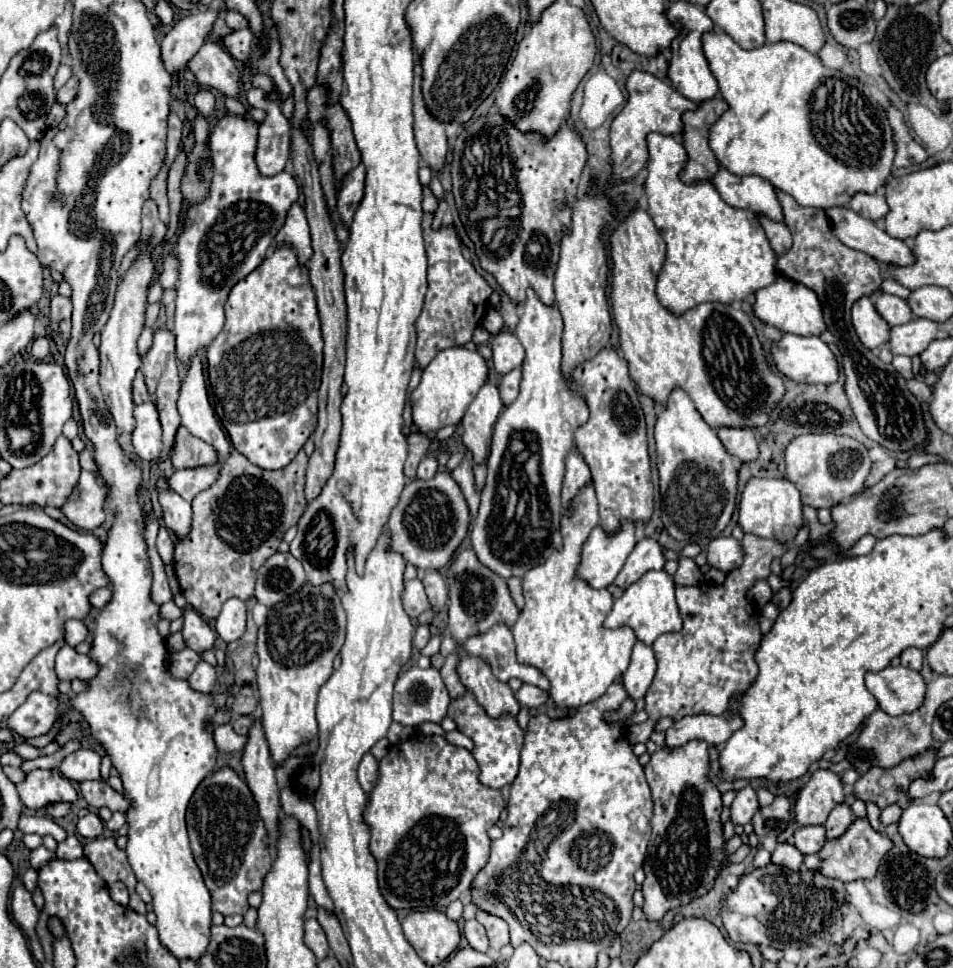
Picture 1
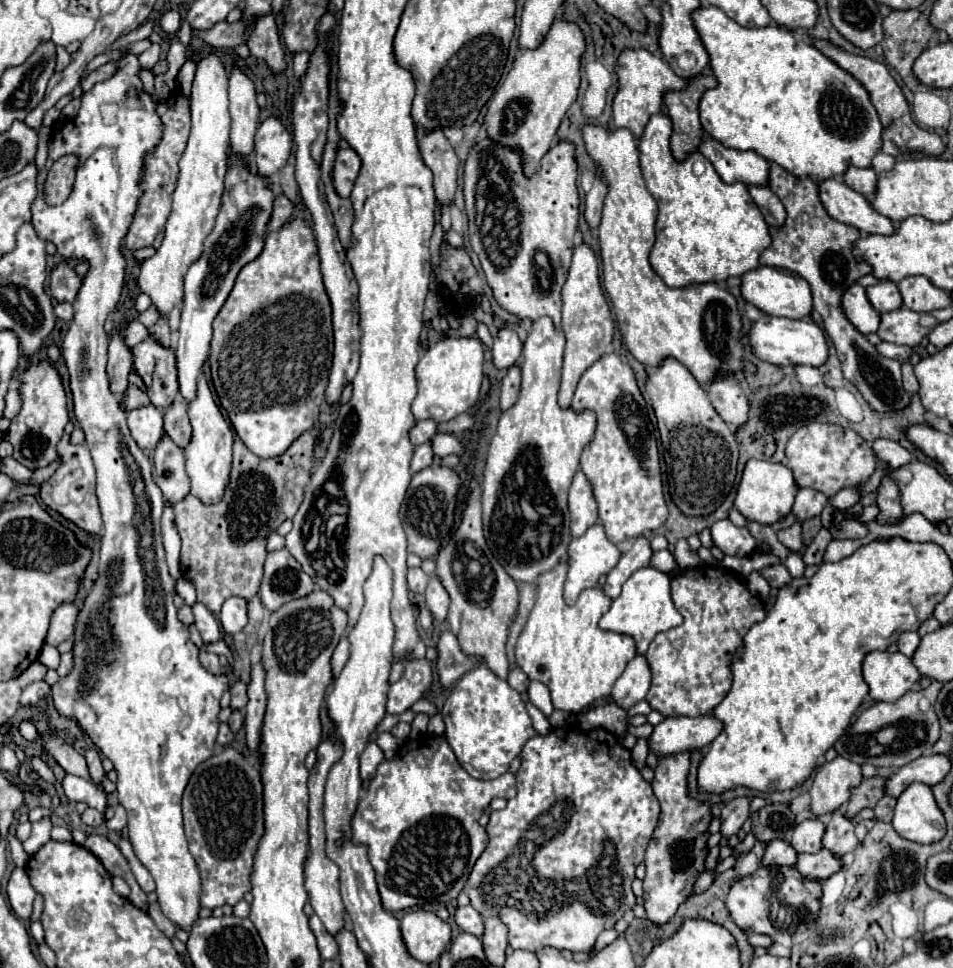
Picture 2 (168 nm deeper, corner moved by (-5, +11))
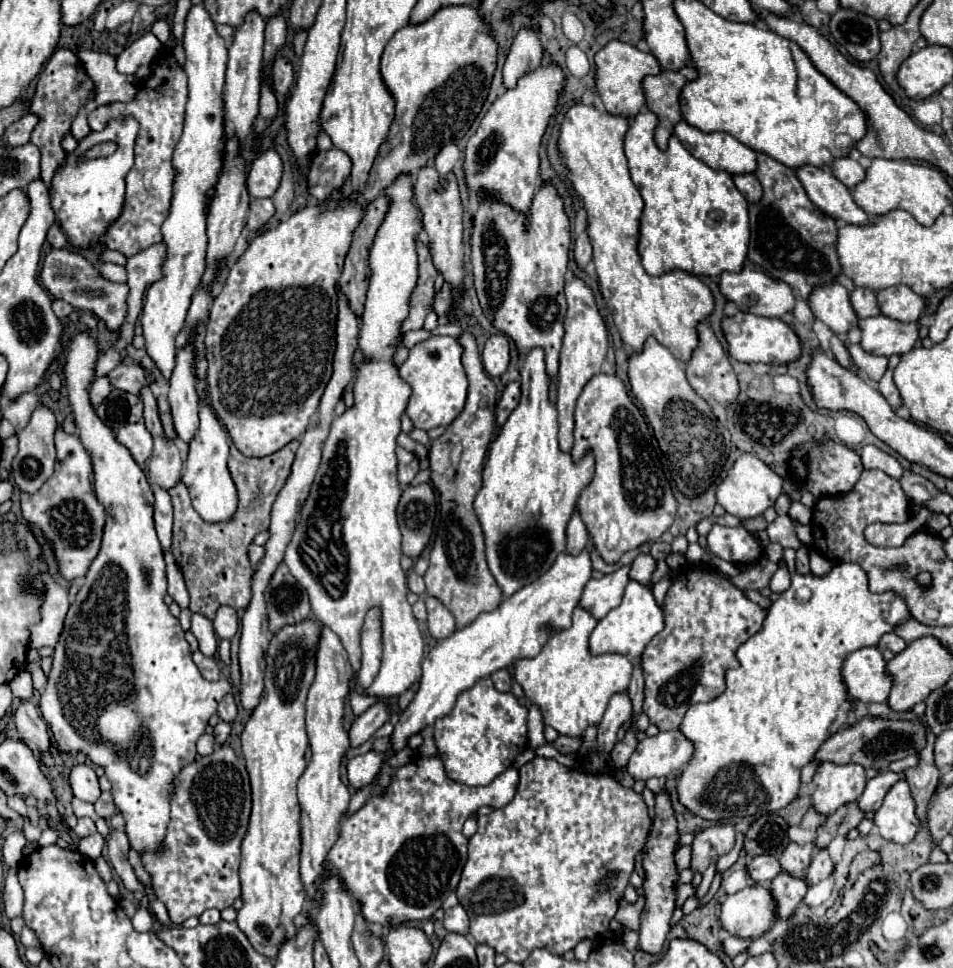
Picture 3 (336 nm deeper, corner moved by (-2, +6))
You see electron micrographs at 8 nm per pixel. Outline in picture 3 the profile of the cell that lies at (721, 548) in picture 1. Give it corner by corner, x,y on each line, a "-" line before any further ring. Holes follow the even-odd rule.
714,523
708,533
708,549
724,561
742,565
752,563
762,555
754,535
744,527
724,527
718,523

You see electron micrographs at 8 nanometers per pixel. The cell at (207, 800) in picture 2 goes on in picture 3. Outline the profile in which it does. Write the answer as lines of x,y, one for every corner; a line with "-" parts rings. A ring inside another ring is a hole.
220,745
208,757
198,757
194,763
186,765
174,783
174,793
170,799
172,817
166,835
166,851
164,853
144,853
142,863
146,871
152,875
152,887
156,897
166,905
170,919
174,925
184,923
188,917
200,917
206,909
226,909
240,897
240,843
246,835
246,827
250,821
250,779
242,759
236,753

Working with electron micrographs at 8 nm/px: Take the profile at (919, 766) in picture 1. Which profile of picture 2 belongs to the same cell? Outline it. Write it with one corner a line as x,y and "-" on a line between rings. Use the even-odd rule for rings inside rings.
865,778
861,782
861,786
857,786
849,798
849,804
845,808
845,816
849,820
853,820
863,808
875,808
875,804
879,802
881,794
881,782
885,782
885,778

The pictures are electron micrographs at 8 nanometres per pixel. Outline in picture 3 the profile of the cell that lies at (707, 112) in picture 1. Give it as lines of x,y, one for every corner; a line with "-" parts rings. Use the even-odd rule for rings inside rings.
688,65
680,69
678,73
674,71
662,71
660,75
650,75
644,79
644,93
646,93
646,105
652,113
658,115
658,129
656,129
656,145
666,151
668,139
674,133
676,123
682,121
682,111
680,111
680,93
682,87
698,77
698,71
694,65

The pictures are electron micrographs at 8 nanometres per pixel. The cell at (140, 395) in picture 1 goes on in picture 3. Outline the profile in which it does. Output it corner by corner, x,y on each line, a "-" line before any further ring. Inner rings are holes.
114,389
102,403
98,413
106,425
110,425
112,429
120,429
128,423
142,421
142,399
126,391

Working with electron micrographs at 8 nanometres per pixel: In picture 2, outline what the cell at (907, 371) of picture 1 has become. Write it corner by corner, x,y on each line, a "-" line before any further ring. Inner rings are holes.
879,342
875,348
881,356
891,358
891,360
899,360
899,362
905,362
911,354
911,350
907,346
897,346
897,344
891,344
891,342

